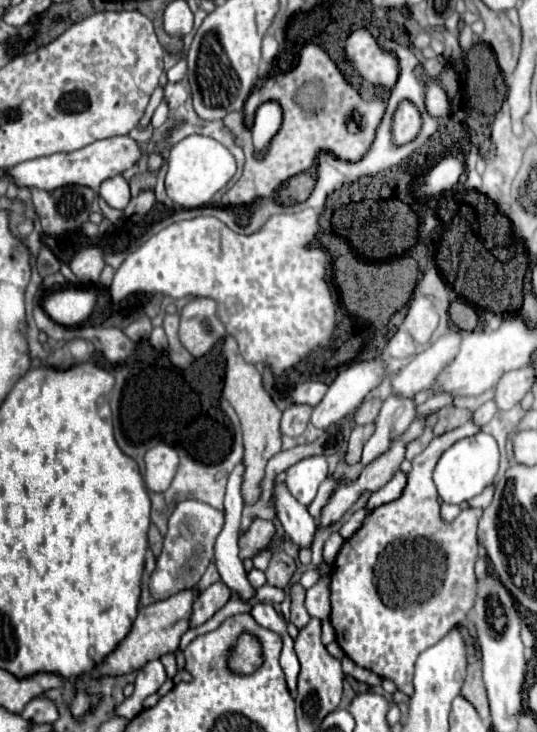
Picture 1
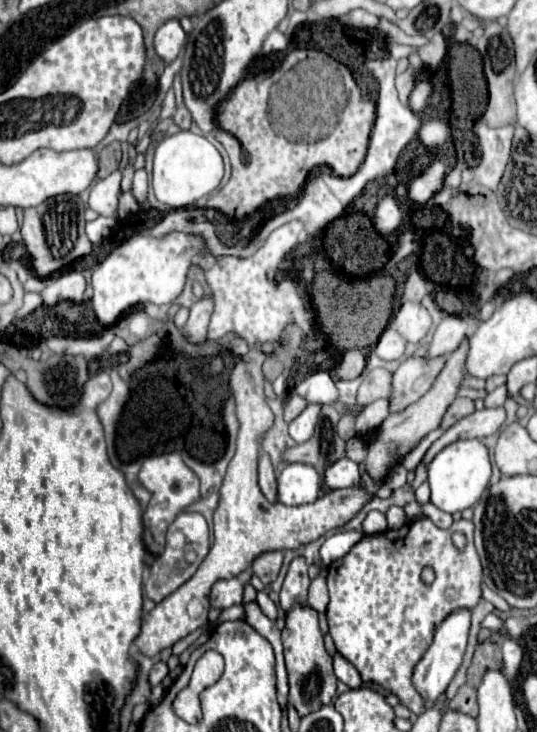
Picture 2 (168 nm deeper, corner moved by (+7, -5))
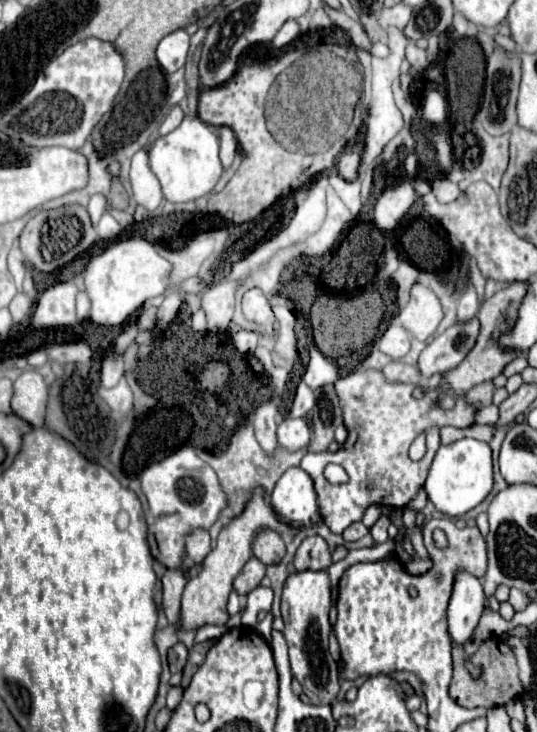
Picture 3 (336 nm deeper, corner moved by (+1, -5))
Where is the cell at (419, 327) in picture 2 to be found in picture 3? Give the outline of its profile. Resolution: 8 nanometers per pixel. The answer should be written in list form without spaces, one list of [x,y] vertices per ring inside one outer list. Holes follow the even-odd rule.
[[[414,285],[410,291],[410,301],[398,313],[398,319],[402,327],[408,329],[418,341],[426,341],[430,335],[434,335],[442,319],[440,301],[426,285]]]

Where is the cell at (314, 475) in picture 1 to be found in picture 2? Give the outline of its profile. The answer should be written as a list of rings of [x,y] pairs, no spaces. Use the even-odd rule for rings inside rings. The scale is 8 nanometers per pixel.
[[[290,463],[278,475],[278,501],[284,505],[306,505],[318,499],[320,475],[304,463]]]

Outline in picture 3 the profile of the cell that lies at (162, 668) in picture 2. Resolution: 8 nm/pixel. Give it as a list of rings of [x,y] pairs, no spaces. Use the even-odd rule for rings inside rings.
[[[182,643],[174,645],[174,647],[168,651],[168,665],[170,665],[170,671],[172,671],[172,673],[182,671],[182,667],[186,665],[186,657],[188,657],[188,649],[186,649]]]

